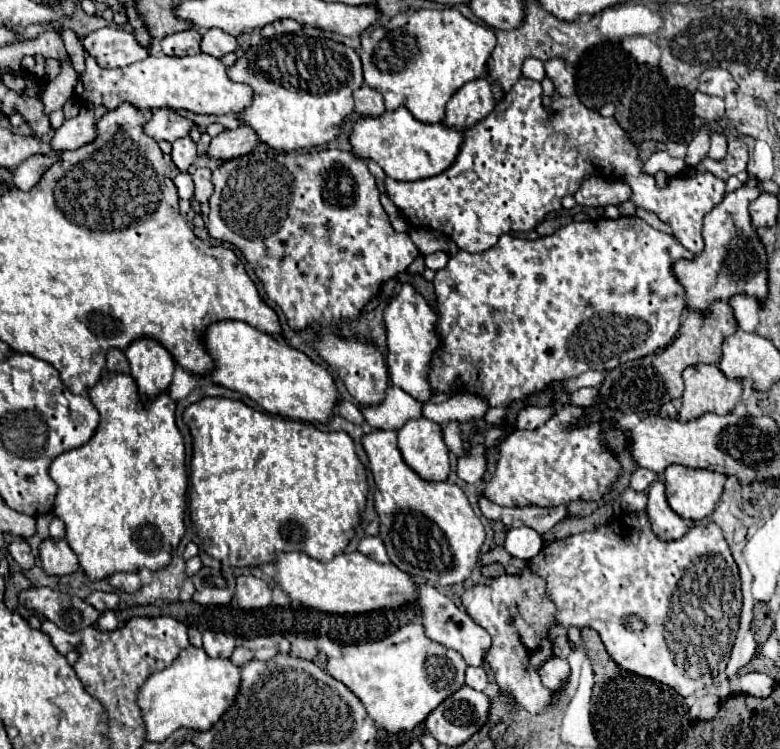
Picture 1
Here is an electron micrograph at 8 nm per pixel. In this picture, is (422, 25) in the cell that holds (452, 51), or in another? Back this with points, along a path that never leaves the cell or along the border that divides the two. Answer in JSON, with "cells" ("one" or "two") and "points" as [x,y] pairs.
{"cells":"one","points":[[442,48]]}

